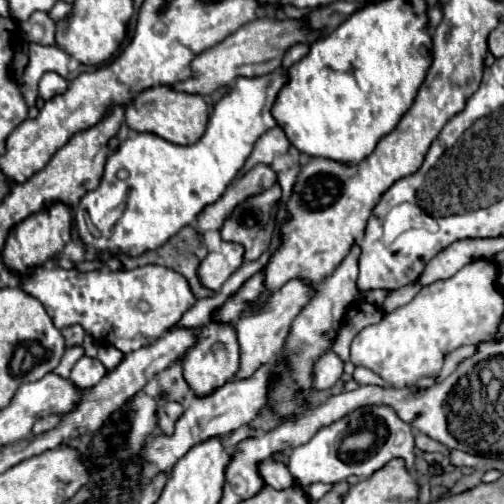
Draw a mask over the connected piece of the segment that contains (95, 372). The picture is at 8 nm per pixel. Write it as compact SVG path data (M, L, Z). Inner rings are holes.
M83 356L83 358L79 358L79 362L73 366L69 380L71 380L75 386L79 386L79 388L91 388L91 386L99 384L105 374L107 374L107 370L105 370L105 366L101 364L99 358Z

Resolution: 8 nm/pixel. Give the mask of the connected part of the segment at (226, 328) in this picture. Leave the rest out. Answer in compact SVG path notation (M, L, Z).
M209 322L199 332L199 342L187 352L183 362L183 378L189 384L189 388L195 392L195 396L203 398L213 394L217 388L227 384L235 378L239 370L239 344L235 338L235 332L229 324L217 324Z

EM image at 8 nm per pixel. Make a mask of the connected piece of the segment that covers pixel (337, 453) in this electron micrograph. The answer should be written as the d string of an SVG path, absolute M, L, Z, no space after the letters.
M363 406L343 416L341 420L319 428L319 432L305 444L297 446L289 456L289 472L295 482L309 486L313 482L335 484L347 480L351 474L367 478L383 468L389 460L403 458L411 470L415 464L415 432L413 424L403 422L391 406Z

